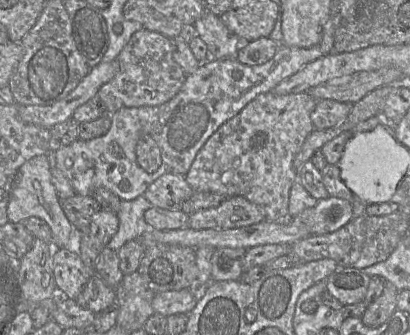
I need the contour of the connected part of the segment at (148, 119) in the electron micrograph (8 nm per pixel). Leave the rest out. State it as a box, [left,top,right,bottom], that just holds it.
[55,19,335,201]

